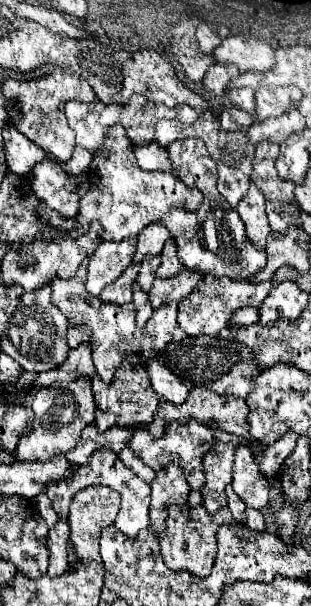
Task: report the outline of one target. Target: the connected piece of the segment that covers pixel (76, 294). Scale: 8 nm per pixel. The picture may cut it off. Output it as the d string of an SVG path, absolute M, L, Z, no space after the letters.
M85 259L85 263L81 263L81 267L73 279L55 279L51 283L51 289L53 289L51 299L53 299L53 305L59 307L63 315L67 315L69 325L81 323L91 329L93 361L95 361L97 375L105 383L111 383L115 369L123 361L145 363L145 361L153 359L159 351L165 349L165 345L173 339L173 331L177 327L177 301L161 305L159 309L153 311L151 319L143 327L137 327L133 303L127 303L127 305L103 303L99 297L93 297L85 291L85 279L87 279L87 259Z

